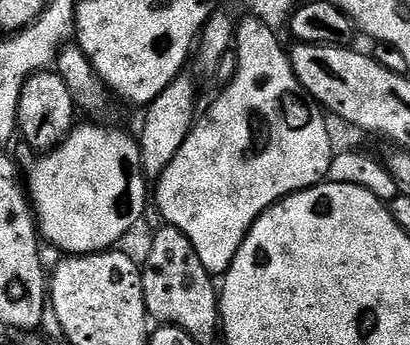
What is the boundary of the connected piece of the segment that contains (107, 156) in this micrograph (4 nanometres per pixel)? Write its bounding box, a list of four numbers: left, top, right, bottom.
[27,124,149,257]

